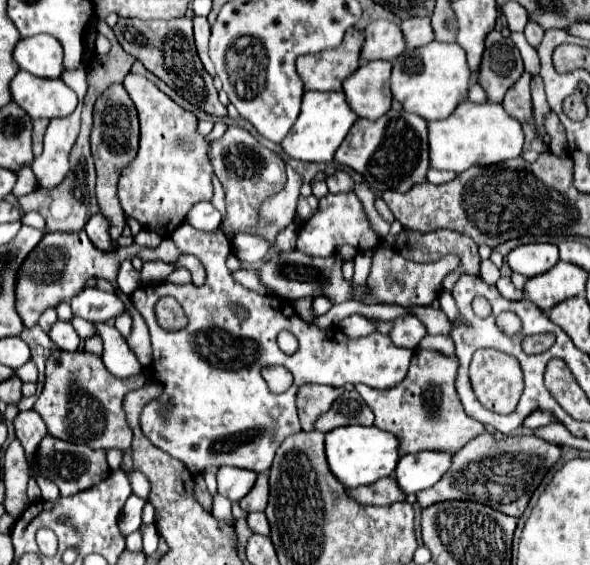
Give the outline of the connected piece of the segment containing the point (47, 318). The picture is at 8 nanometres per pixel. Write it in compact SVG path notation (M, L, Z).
M49 308L41 315L38 324L46 333L48 333L57 320L56 310L54 308Z

